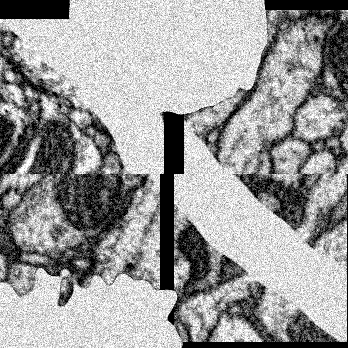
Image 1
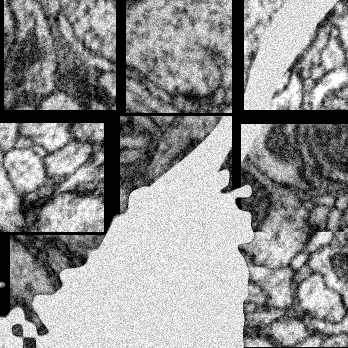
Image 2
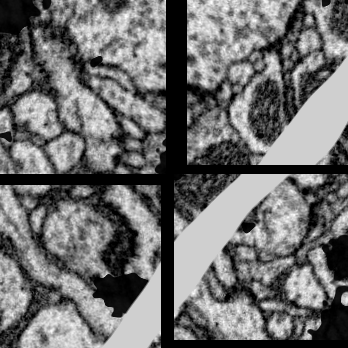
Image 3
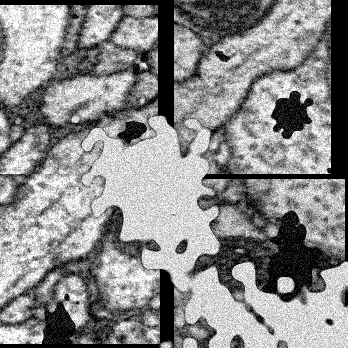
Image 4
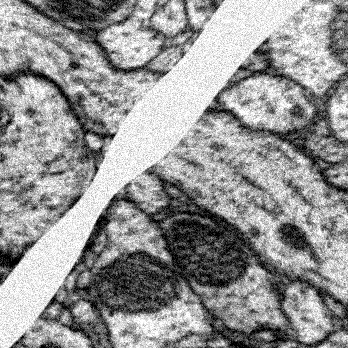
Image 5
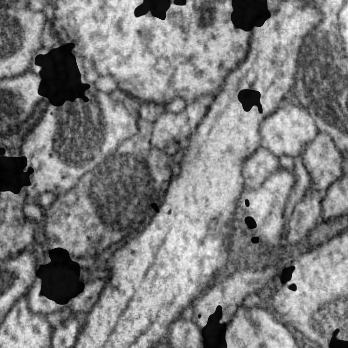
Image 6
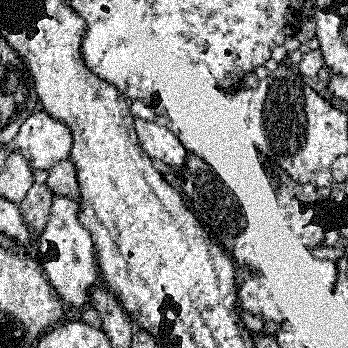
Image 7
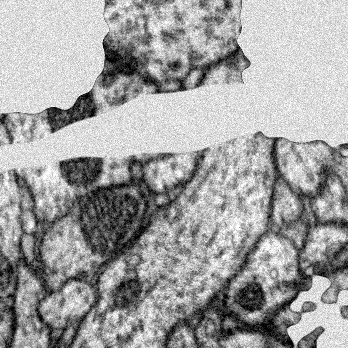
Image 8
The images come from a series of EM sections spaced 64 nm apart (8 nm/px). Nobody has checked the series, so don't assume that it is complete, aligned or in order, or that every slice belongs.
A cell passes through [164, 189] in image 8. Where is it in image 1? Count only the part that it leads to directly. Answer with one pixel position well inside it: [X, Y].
[198, 123]

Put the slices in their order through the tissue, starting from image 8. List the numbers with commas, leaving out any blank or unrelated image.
8, 5, 7, 4, 6, 1, 3, 2

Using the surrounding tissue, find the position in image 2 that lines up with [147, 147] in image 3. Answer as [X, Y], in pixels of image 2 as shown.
[162, 141]

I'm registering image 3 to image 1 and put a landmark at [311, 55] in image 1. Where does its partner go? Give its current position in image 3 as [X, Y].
[40, 51]

